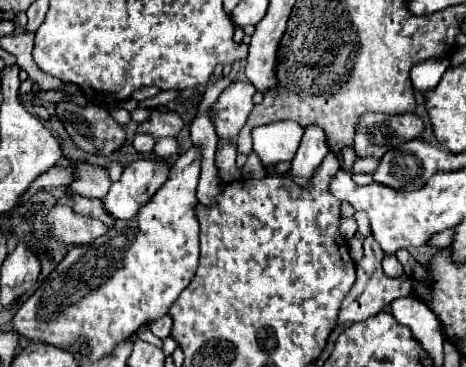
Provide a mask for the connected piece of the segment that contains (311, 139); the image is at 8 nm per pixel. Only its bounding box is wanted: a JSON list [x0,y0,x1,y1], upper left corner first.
[289,126,329,178]

